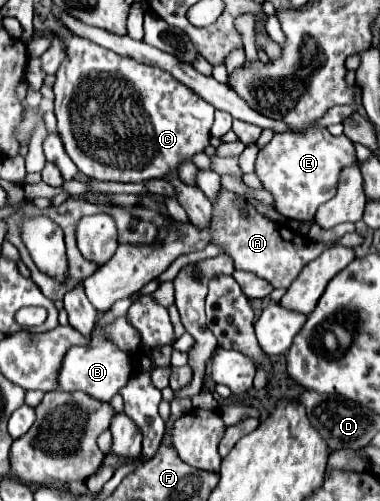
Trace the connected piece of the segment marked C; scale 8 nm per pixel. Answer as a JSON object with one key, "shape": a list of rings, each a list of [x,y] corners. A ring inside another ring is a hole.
{"shape":[[[81,36],[65,38],[65,50],[65,62],[61,62],[53,84],[55,116],[63,146],[83,176],[113,182],[165,178],[169,172],[177,172],[179,162],[191,160],[193,154],[203,152],[203,148],[209,146],[215,108],[185,84],[177,82],[169,72],[139,64],[131,58],[121,58]]]}

